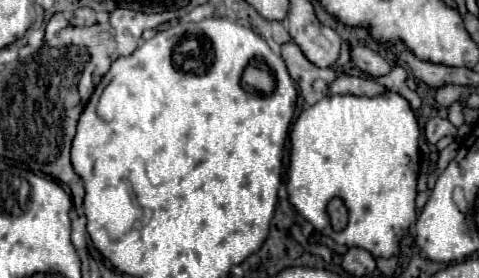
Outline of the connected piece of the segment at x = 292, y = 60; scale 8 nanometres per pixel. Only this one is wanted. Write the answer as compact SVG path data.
M288 41L286 45L282 45L280 53L282 53L282 59L286 61L290 77L298 83L298 87L304 95L304 101L308 105L314 105L318 101L318 93L312 89L316 79L324 79L326 83L332 83L340 75L334 69L320 69L314 63L310 63L294 41Z

